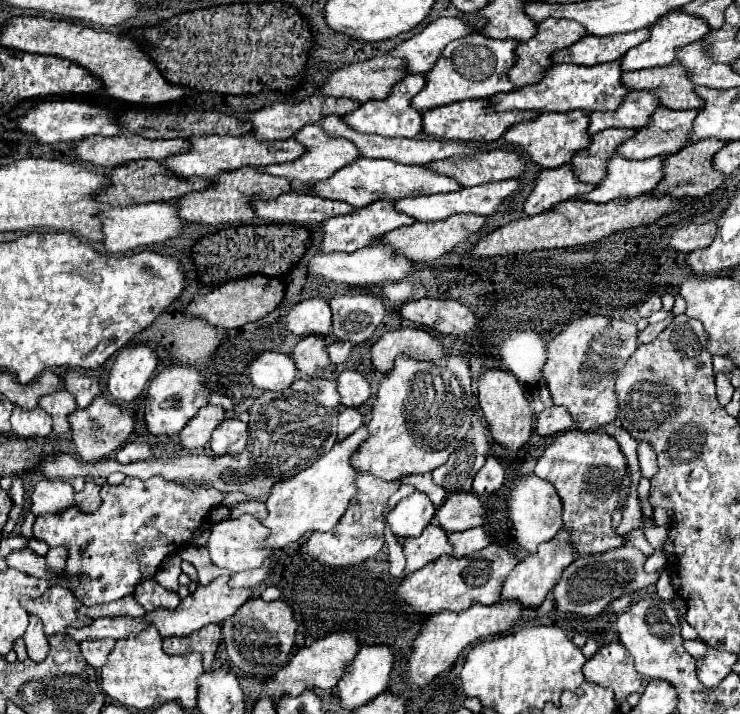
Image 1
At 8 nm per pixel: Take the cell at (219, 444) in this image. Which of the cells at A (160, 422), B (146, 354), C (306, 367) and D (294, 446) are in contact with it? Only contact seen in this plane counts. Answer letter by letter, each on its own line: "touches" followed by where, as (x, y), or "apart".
A: apart
B: apart
C: apart
D: touches (236, 453)

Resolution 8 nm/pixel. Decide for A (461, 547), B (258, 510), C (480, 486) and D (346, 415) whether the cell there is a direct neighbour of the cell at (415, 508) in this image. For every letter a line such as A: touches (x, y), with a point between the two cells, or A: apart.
A: apart
B: apart
C: apart
D: apart

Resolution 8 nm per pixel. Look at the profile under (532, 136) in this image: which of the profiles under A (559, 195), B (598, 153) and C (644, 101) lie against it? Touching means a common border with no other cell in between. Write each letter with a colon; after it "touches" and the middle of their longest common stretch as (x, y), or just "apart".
A: touches (555, 167)
B: touches (580, 149)
C: touches (587, 124)

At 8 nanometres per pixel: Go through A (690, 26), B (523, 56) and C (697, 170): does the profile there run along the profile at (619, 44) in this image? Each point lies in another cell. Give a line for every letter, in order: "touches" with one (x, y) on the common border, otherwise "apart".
A: touches (638, 44)
B: touches (564, 47)
C: apart

